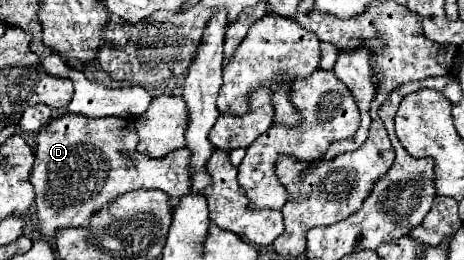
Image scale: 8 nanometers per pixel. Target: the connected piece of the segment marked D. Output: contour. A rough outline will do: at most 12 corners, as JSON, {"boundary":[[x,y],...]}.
{"boundary":[[63,114],[37,134],[41,234],[131,190],[191,190],[187,148],[137,152],[129,118]]}

